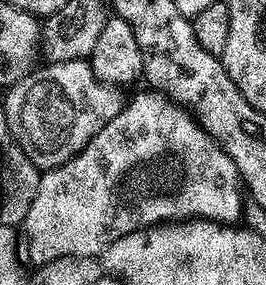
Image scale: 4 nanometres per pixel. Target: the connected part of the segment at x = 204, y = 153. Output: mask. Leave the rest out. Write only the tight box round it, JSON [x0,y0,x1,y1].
[20,92,244,266]

